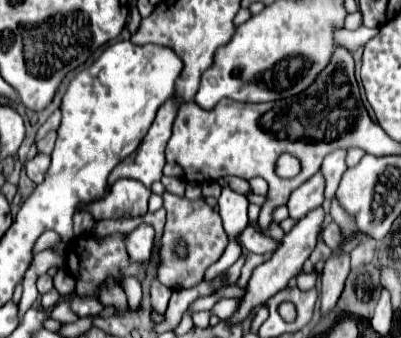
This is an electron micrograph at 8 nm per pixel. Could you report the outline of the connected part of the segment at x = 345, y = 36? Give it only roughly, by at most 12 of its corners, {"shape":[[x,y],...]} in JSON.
{"shape":[[363,25],[354,31],[339,29],[335,39],[354,53],[364,47],[379,28]]}

